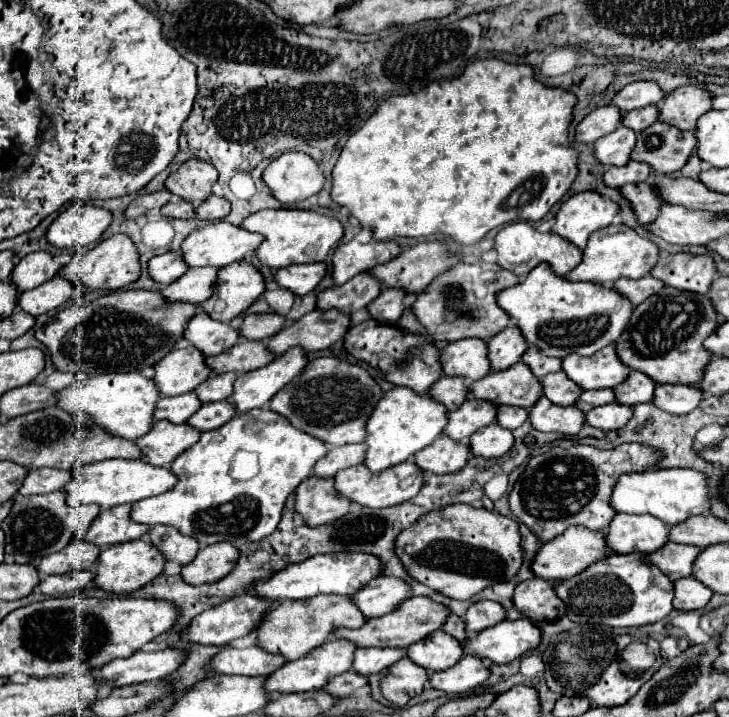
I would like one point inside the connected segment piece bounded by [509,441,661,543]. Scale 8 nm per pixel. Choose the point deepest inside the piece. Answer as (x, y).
(570, 484)

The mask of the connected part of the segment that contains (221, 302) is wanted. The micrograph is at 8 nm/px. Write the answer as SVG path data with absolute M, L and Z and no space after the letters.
M237 261L219 269L217 291L203 303L203 309L213 319L229 323L239 313L245 313L263 291L265 279L261 271L247 261Z

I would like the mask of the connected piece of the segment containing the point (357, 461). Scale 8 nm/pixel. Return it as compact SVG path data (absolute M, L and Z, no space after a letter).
M365 443L331 447L329 453L323 459L319 459L313 473L319 477L335 477L337 471L323 471L323 469L347 469L353 465L361 465L363 459L365 459Z

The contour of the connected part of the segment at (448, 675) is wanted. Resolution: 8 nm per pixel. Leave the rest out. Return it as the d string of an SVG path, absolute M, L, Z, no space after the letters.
M467 655L457 665L445 671L427 671L427 675L433 689L445 693L465 693L473 687L483 685L483 681L489 677L489 667L481 659Z

